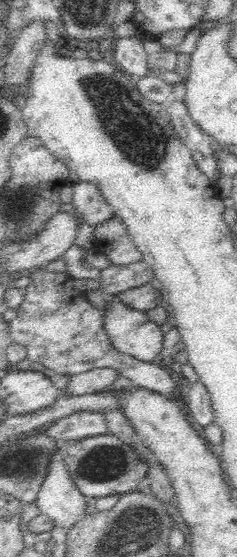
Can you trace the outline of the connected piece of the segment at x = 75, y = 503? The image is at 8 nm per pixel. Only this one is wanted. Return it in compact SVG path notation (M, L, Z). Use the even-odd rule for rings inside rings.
M64 441L56 444L58 449L52 455L48 475L38 491L36 503L39 511L53 521L53 527L60 527L68 533L88 515L88 498L80 493L63 462L68 445Z

